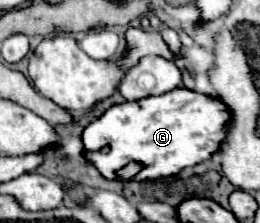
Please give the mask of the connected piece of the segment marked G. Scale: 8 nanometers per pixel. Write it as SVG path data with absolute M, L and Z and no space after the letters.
M177 87L165 95L113 105L101 117L91 121L83 131L85 157L107 179L119 179L117 171L131 161L141 161L145 165L135 177L137 181L171 177L185 167L211 159L211 155L221 149L229 123L231 113L221 99Z

